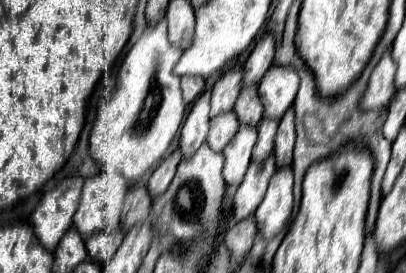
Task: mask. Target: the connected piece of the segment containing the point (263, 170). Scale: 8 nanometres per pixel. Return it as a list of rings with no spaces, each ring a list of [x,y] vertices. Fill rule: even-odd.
[[[270,154],[264,162],[256,162],[252,160],[246,176],[242,180],[242,184],[238,186],[236,194],[234,194],[234,222],[248,218],[254,214],[254,210],[258,208],[258,204],[262,202],[266,188],[268,188],[268,180],[274,174],[276,166],[274,166],[274,156]]]

